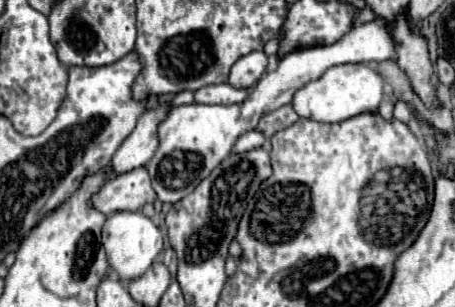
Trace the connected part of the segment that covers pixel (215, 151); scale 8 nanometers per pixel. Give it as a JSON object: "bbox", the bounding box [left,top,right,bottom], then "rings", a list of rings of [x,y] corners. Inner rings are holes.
{"bbox":[145,19,395,203],"rings":[[[375,19],[371,23],[365,23],[365,25],[359,25],[359,27],[353,27],[347,35],[343,35],[337,43],[333,45],[317,45],[317,47],[307,47],[307,49],[297,49],[289,55],[285,55],[279,63],[279,67],[271,73],[265,73],[259,83],[255,87],[249,89],[249,95],[245,101],[241,103],[235,103],[235,105],[199,105],[199,103],[191,103],[191,105],[179,105],[179,107],[173,107],[167,117],[159,123],[159,149],[157,153],[151,157],[151,161],[145,165],[145,169],[149,171],[149,177],[151,177],[151,187],[155,189],[157,197],[161,203],[177,203],[181,201],[185,195],[189,195],[229,153],[231,153],[231,147],[233,143],[247,131],[255,129],[257,123],[261,121],[263,115],[267,113],[273,113],[277,111],[279,107],[287,105],[291,99],[293,99],[293,93],[309,83],[309,81],[315,81],[317,77],[321,77],[325,73],[325,69],[333,67],[333,65],[341,65],[341,63],[381,63],[381,61],[387,61],[391,59],[395,53],[395,43],[389,35],[389,31],[385,29],[385,21],[381,19]]]}

